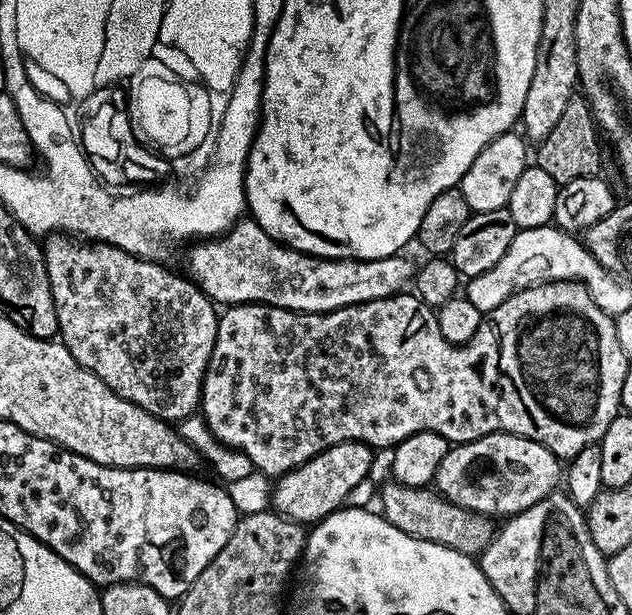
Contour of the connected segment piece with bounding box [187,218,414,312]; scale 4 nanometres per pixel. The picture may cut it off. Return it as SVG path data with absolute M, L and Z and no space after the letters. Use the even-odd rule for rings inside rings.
M241 218L219 238L204 238L193 243L188 252L188 272L209 300L220 306L233 304L269 304L295 312L333 312L346 306L365 304L403 293L413 283L414 264L404 254L377 260L326 260L323 256L307 256L281 244L251 218Z

